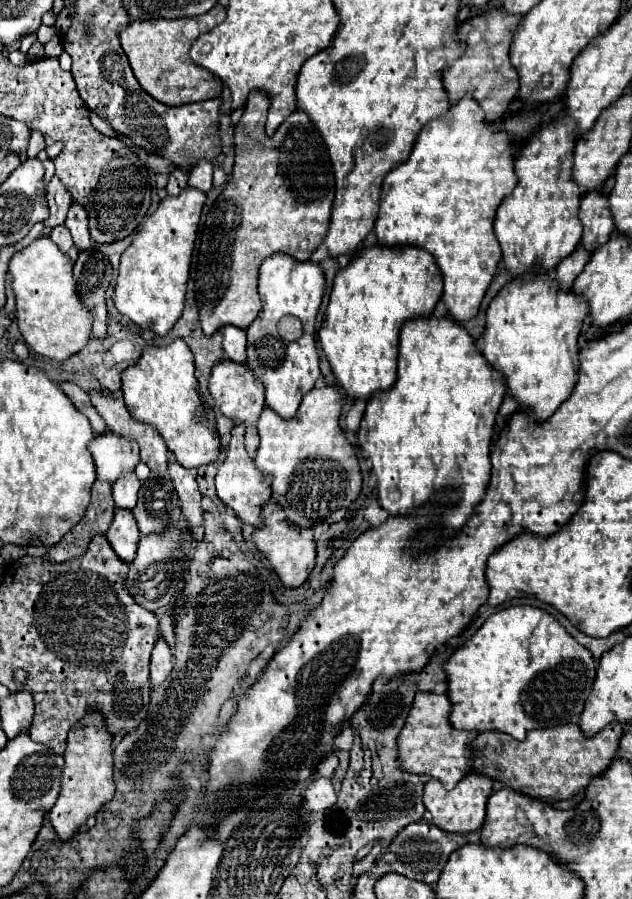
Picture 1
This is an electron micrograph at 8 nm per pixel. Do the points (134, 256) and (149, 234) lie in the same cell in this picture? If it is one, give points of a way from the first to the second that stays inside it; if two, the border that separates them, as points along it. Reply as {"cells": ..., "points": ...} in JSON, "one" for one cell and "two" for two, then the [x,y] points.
{"cells":"one","points":[[147,248]]}

